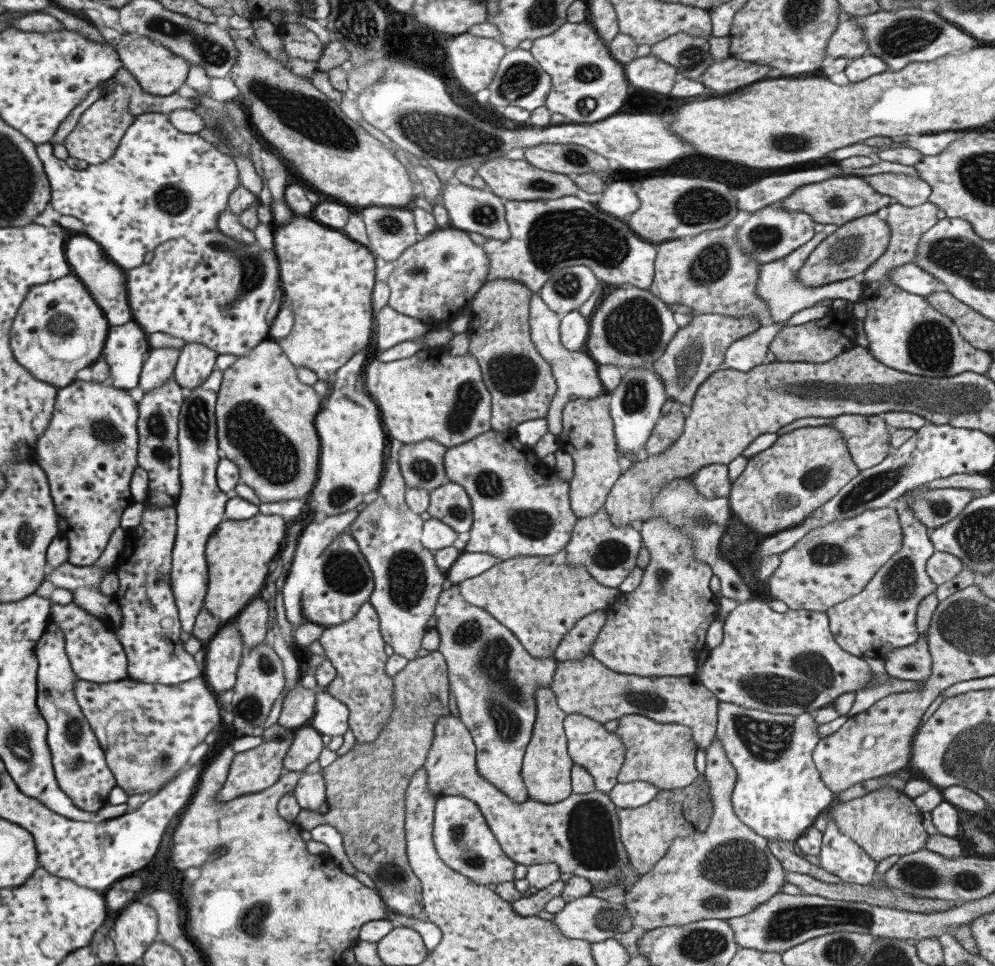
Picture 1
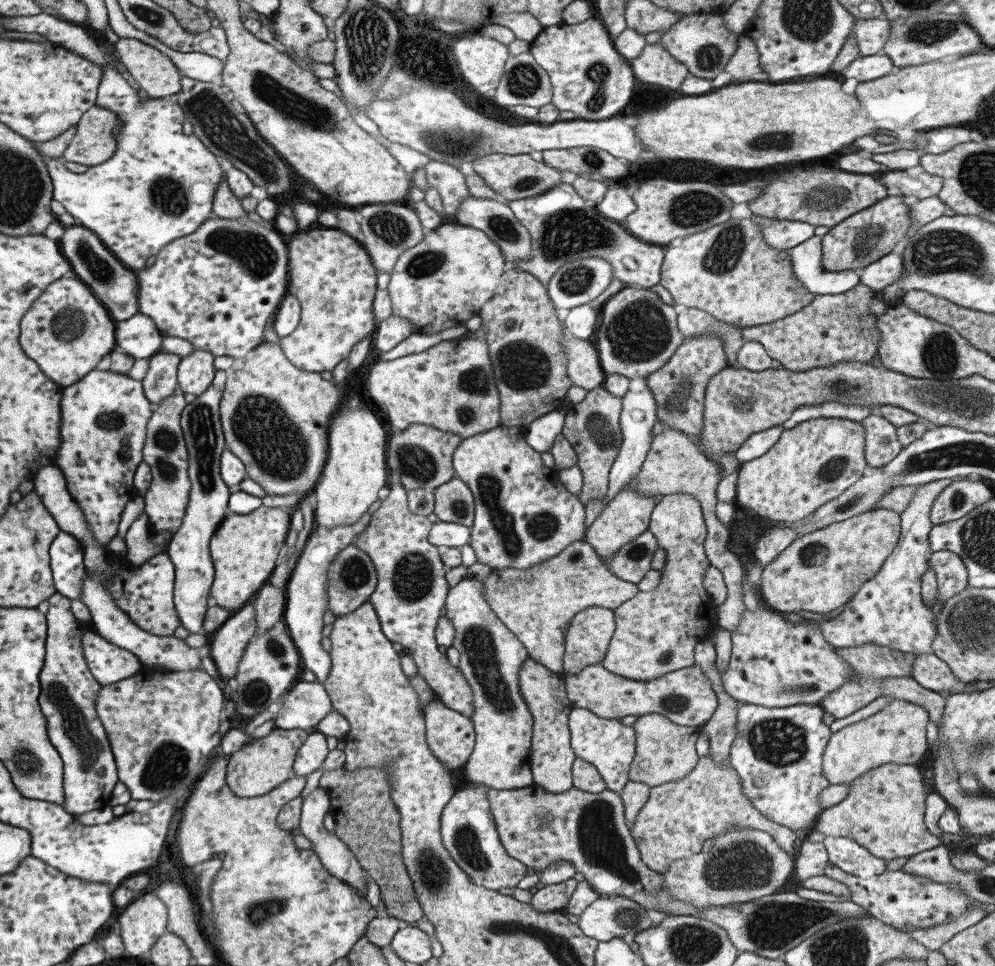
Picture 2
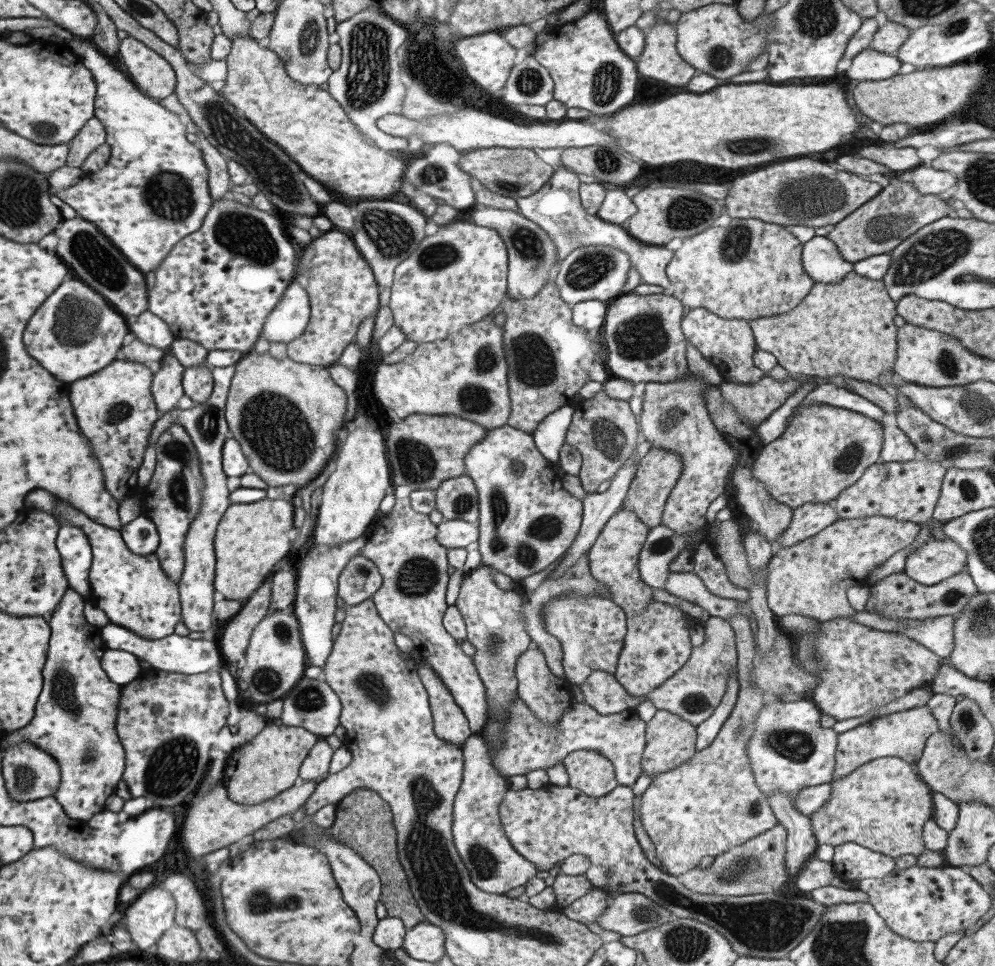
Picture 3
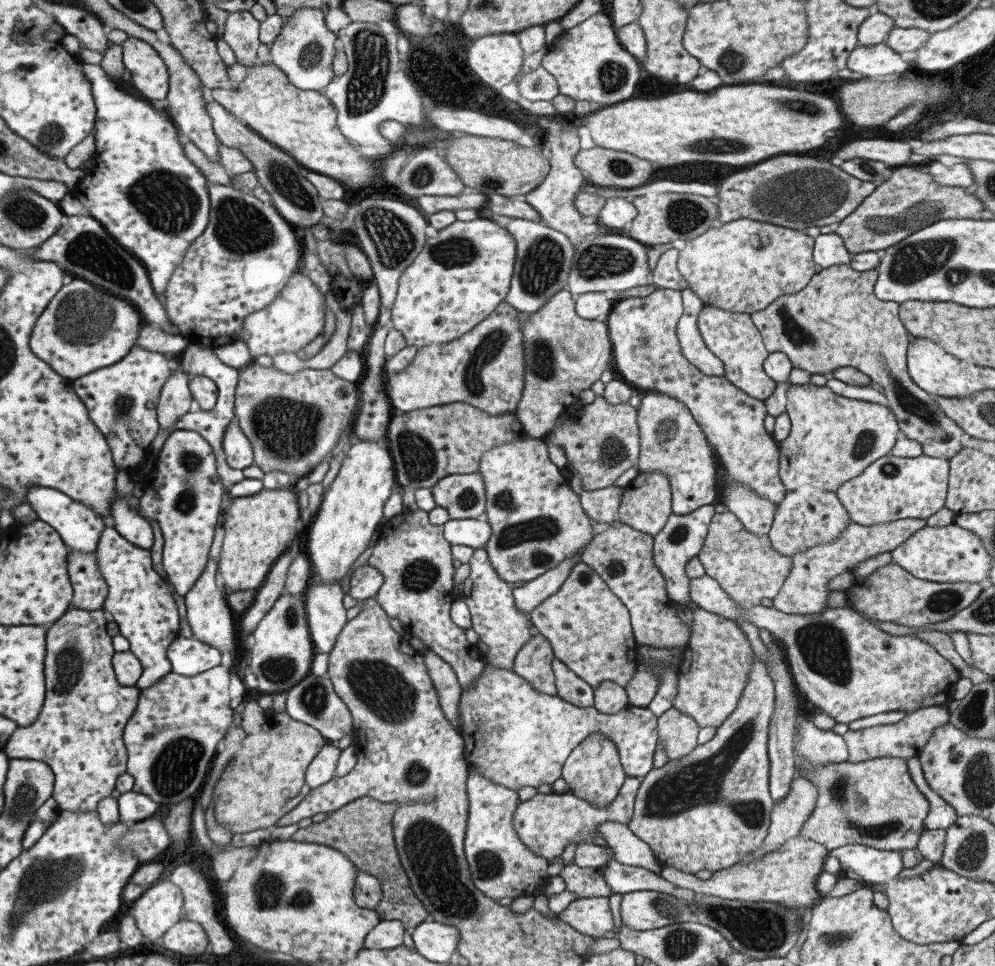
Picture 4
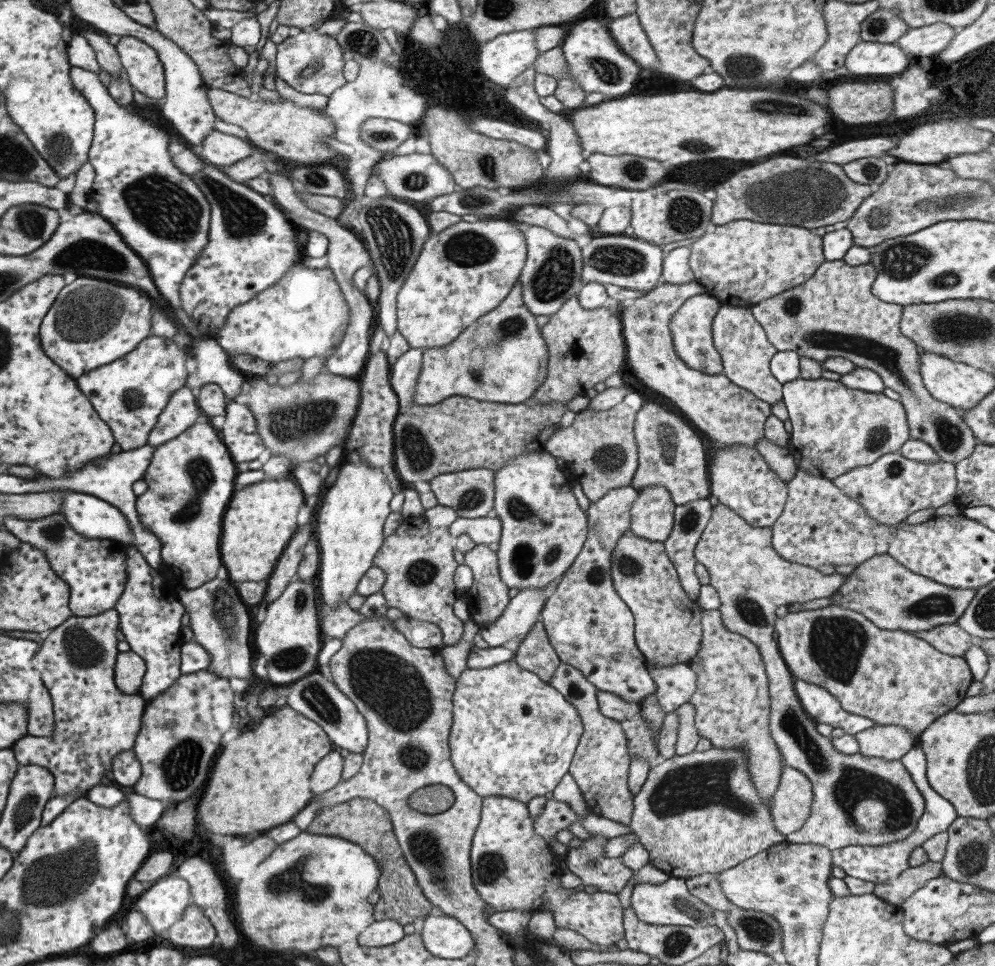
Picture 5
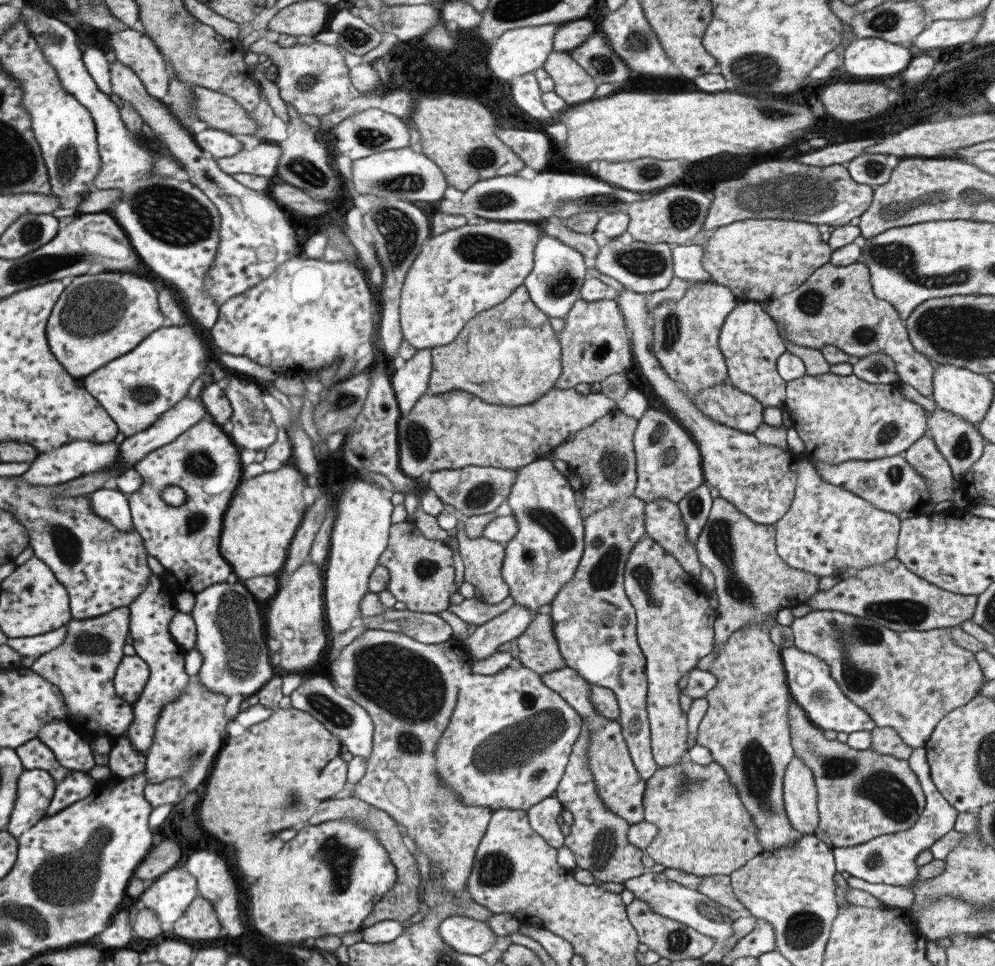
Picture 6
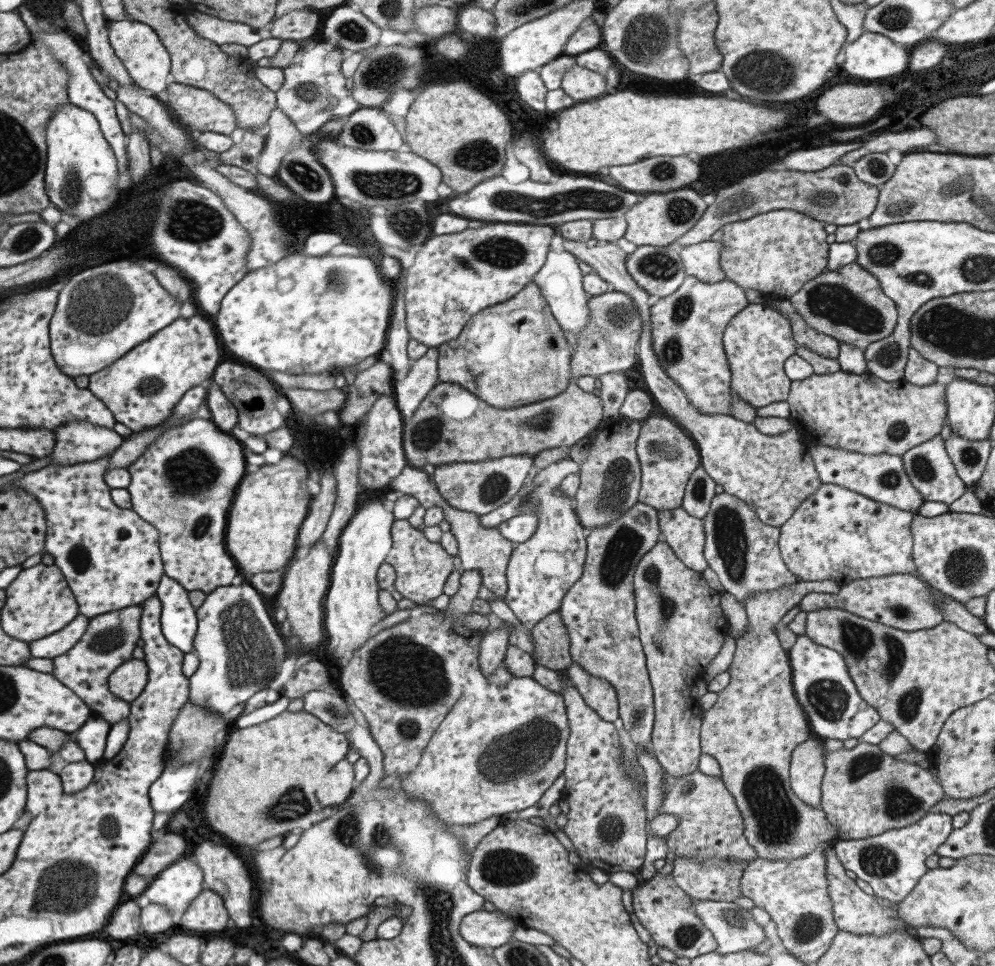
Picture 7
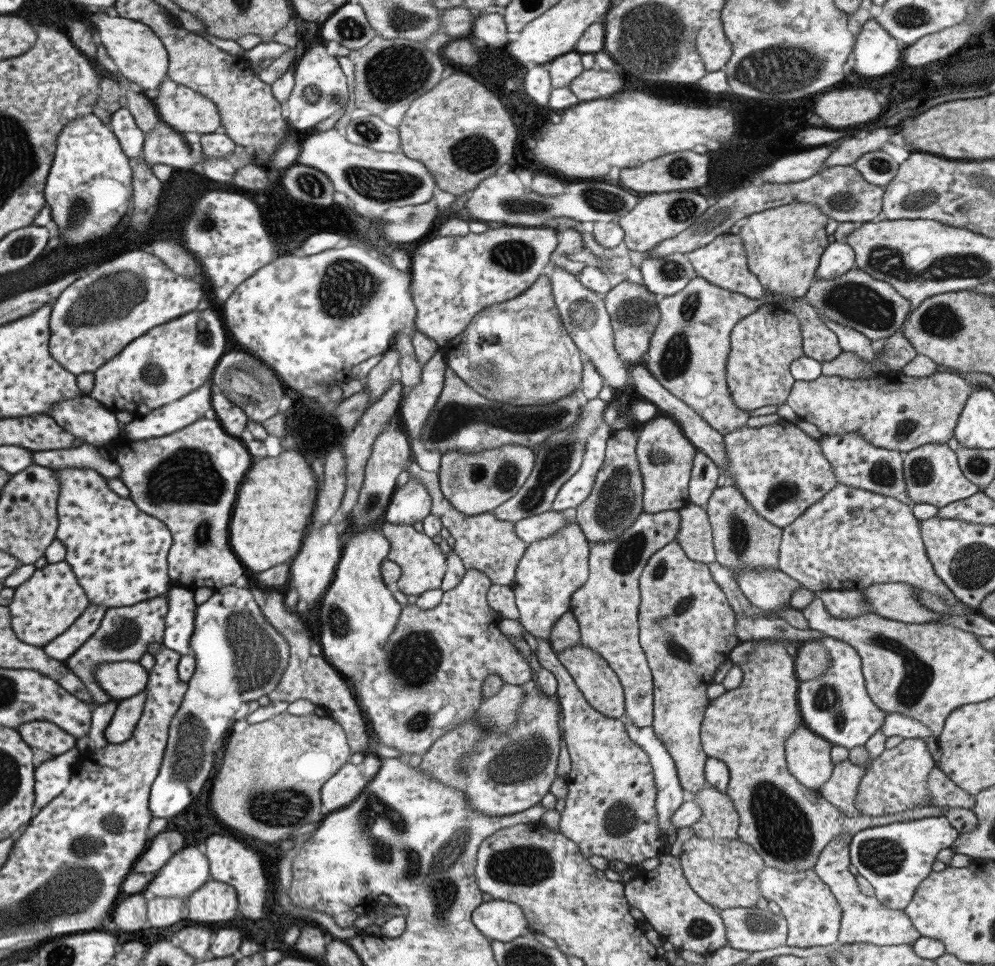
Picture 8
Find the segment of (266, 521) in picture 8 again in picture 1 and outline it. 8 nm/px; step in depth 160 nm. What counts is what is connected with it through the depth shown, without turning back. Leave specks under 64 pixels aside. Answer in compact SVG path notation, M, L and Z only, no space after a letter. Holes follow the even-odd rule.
M255 514L247 520L221 521L210 534L206 545L209 571L208 594L204 607L220 621L235 618L242 607L263 589L267 563L271 562L285 540L287 524L277 515Z

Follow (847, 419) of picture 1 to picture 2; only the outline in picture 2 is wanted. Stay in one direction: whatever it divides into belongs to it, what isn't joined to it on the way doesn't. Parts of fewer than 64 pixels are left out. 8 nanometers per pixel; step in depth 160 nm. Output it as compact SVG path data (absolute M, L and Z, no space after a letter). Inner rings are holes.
M871 412L861 422L865 429L864 455L867 468L879 467L893 460L901 452L896 428L885 418Z

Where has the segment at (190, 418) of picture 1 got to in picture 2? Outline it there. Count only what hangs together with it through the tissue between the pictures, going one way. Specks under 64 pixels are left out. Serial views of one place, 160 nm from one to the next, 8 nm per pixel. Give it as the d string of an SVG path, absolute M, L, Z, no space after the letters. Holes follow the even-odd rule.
M216 371L211 384L204 393L196 396L192 403L185 406L180 414L180 427L188 449L187 476L190 482L187 507L180 528L171 535L165 546L165 553L175 566L175 589L173 590L174 606L180 616L181 626L190 633L200 632L203 628L203 614L206 614L205 602L209 596L210 586L214 579L214 566L207 550L212 534L228 511L230 495L228 486L221 480L219 465L220 454L224 451L224 436L220 425L218 404L225 384L223 371Z

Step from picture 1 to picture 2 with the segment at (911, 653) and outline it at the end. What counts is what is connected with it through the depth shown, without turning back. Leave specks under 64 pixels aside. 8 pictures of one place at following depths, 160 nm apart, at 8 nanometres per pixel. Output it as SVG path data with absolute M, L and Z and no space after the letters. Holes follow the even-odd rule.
M914 654L911 677L919 686L939 693L949 692L950 695L955 693L973 693L978 692L969 683L960 681L951 669L940 658L931 654Z

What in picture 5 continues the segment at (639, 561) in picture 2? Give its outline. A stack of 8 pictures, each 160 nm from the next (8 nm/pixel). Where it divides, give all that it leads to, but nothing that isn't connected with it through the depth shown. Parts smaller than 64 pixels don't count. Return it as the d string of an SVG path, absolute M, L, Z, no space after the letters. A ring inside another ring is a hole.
M707 499L693 500L683 506L674 506L673 526L667 540L664 540L665 552L673 563L682 589L694 602L700 584L694 573L696 560L694 546L712 511Z

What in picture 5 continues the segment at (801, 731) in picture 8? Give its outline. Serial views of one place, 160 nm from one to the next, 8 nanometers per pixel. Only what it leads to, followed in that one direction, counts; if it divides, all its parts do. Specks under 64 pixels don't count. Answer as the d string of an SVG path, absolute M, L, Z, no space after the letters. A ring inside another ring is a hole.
M783 768L769 806L774 829L783 836L799 830L811 812L812 786L797 770Z

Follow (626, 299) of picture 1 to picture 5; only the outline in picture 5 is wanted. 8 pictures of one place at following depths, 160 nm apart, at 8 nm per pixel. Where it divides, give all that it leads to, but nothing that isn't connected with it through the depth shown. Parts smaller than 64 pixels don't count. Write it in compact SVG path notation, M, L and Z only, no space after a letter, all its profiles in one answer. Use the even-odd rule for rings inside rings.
M695 280L687 284L659 284L652 290L647 291L643 296L634 300L629 307L621 309L621 334L625 343L624 368L628 369L638 380L643 382L647 388L663 394L668 398L685 416L693 422L693 426L707 434L712 444L717 447L730 447L741 445L754 448L754 444L764 436L764 422L770 415L770 405L753 396L748 390L734 385L725 375L703 374L692 370L683 364L675 355L671 344L671 337L668 329L668 322L671 315L681 306L683 302L697 294L704 293L703 287Z

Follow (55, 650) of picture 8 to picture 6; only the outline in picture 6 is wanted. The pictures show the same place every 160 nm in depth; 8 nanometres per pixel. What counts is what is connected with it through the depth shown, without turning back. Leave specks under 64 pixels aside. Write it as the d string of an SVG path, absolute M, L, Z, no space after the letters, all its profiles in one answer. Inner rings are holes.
M67 626L39 636L23 638L9 637L5 650L15 650L23 656L33 656L34 660L41 658L44 654L51 652L55 646L61 645L67 638Z

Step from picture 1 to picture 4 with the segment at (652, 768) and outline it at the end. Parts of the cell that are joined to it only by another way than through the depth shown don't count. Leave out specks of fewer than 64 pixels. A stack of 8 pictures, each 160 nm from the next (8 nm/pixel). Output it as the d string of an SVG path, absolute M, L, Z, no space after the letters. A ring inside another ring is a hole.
M671 707L657 717L657 742L668 760L683 758L696 748L700 727L685 714Z

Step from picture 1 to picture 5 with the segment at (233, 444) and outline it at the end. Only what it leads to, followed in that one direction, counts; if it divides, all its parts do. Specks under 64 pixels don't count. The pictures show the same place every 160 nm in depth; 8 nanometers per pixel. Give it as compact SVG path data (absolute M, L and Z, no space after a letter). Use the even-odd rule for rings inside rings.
M322 370L309 383L299 380L287 387L267 385L264 376L256 376L247 383L245 404L253 413L257 434L261 437L265 448L265 457L279 455L288 464L314 462L319 455L324 455L330 448L342 445L346 433L350 429L352 418L357 410L360 397L360 386L357 379L340 377Z

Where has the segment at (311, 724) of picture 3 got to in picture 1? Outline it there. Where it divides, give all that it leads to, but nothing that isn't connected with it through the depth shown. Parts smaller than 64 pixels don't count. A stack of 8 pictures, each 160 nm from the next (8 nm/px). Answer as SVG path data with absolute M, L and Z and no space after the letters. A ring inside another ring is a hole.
M296 684L283 697L276 723L287 730L297 730L313 717L316 690Z

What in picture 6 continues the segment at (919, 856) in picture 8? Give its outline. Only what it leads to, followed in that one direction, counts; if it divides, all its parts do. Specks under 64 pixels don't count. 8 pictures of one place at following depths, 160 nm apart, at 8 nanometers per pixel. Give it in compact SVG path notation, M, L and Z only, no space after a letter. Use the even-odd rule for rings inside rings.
M920 747L911 750L906 762L909 770L915 774L915 778L917 778L917 782L921 785L925 795L924 809L916 818L913 826L910 826L907 830L893 834L883 834L857 846L833 848L832 855L837 873L847 872L849 876L860 878L871 884L910 886L918 873L918 866L915 864L916 856L920 852L928 850L935 841L941 839L943 835L953 828L958 812L941 796L936 786L932 784L924 748Z

